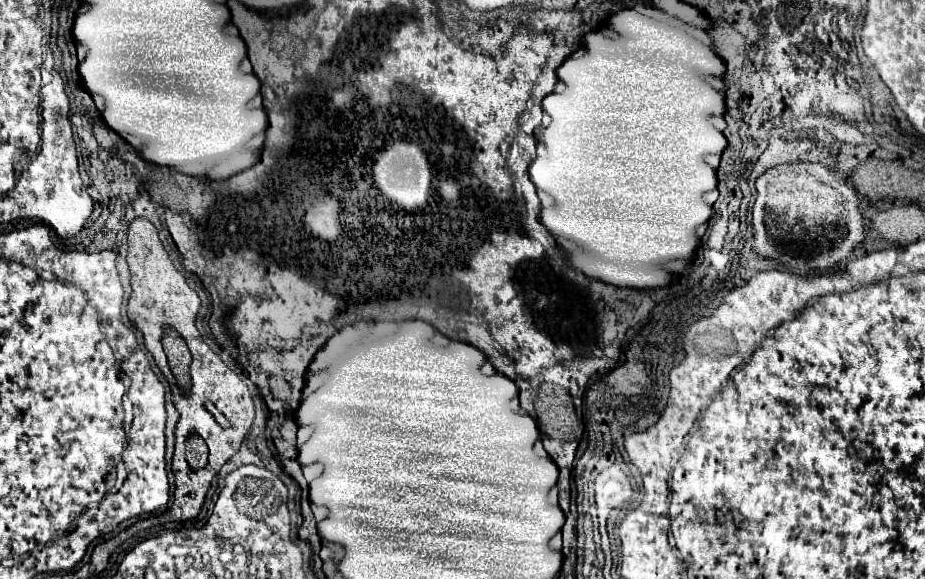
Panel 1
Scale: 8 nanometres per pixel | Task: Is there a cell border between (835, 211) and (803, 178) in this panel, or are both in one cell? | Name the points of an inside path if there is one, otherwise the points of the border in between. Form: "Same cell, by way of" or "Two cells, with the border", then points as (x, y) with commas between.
Same cell, by way of (823, 193)

